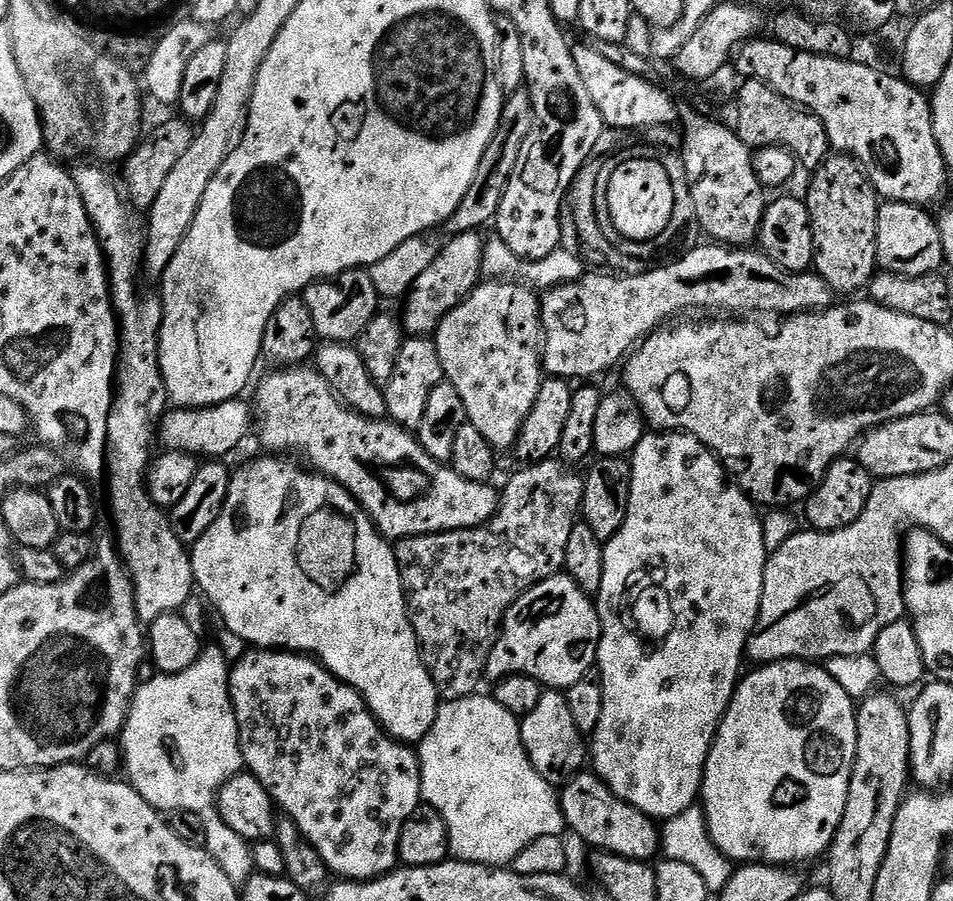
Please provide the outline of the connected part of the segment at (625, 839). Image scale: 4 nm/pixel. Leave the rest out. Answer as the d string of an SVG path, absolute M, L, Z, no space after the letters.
M595 771L577 772L563 785L559 797L565 825L571 831L573 828L589 844L589 849L641 862L655 861L661 855L660 828L657 821L642 814L642 810L630 806L630 802L622 802L622 798L612 793Z

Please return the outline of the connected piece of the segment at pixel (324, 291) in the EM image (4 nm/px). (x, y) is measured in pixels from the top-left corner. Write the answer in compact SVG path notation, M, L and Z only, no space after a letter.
M351 268L341 276L334 276L327 280L318 280L305 288L302 298L306 306L310 306L310 315L314 317L314 330L317 337L324 342L338 342L352 344L366 330L370 318L378 314L376 308L382 304L382 297L374 288L371 274L362 268Z

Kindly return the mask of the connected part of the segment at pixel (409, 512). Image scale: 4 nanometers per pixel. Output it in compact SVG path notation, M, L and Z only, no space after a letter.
M284 366L279 370L272 370L272 373L261 382L257 383L256 388L256 404L254 403L254 428L258 433L260 431L260 440L265 444L267 451L272 454L288 454L284 452L300 451L306 459L309 460L311 467L315 469L321 476L327 476L328 479L338 482L346 491L359 500L361 508L367 512L373 524L379 530L380 535L389 542L397 540L405 540L407 536L425 536L431 532L453 532L455 528L479 528L482 524L487 524L496 514L497 508L500 506L500 492L492 489L491 483L479 484L478 482L470 482L466 478L462 478L447 463L430 458L430 454L424 452L423 446L419 439L409 429L399 428L387 418L369 418L367 416L359 416L352 409L347 408L344 404L336 399L332 388L320 377L320 373L312 366Z

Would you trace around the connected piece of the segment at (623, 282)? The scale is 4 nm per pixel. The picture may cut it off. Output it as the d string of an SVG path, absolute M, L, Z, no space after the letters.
M716 242L707 243L701 243L670 264L649 267L637 276L605 274L596 270L580 280L547 289L540 296L543 371L548 376L576 382L579 376L600 376L611 368L619 369L641 340L671 321L668 320L671 316L688 312L691 308L721 308L724 314L795 314L833 307L832 288L811 271L787 272L759 250L748 252L752 250L744 246L731 248Z

